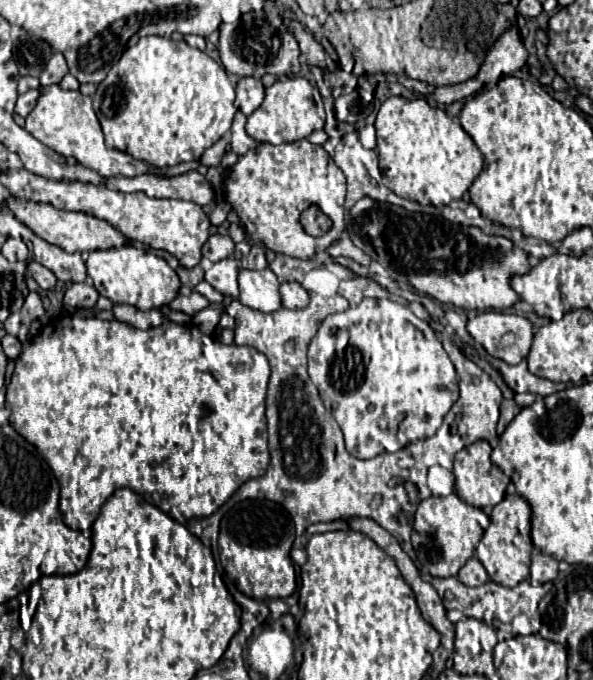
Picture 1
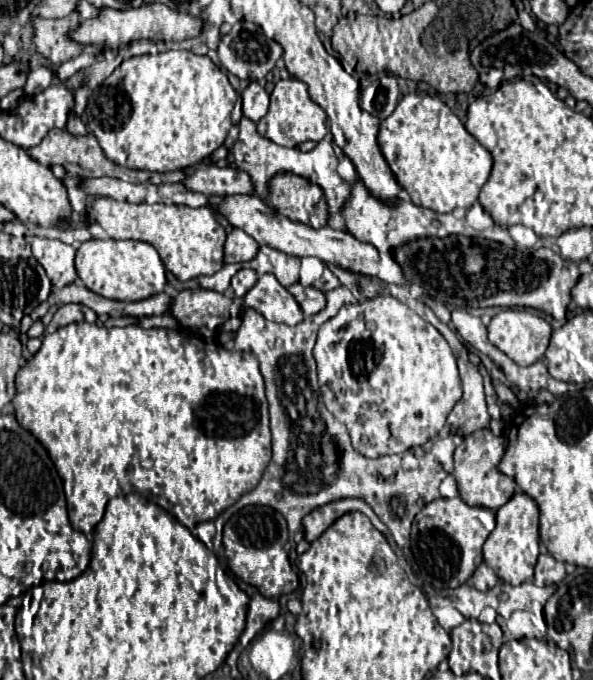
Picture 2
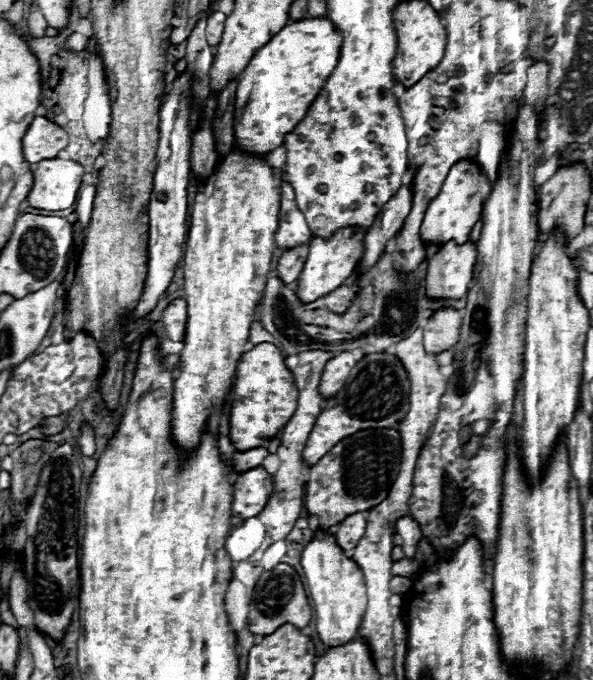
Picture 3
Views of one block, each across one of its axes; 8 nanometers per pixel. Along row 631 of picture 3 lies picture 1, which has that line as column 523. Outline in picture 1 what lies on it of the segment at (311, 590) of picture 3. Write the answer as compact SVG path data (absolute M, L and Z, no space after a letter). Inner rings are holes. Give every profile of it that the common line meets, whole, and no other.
M488 310L468 322L470 336L480 342L486 352L508 364L518 364L530 352L534 328L528 318L506 311Z

